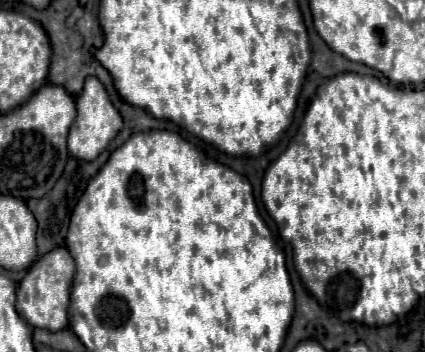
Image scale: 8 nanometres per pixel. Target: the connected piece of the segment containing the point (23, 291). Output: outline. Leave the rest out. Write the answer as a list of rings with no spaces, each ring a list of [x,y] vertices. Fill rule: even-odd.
[[[66,246],[52,248],[48,254],[38,258],[28,274],[22,278],[18,286],[18,300],[16,310],[18,314],[34,328],[46,328],[46,330],[62,330],[68,326],[68,300],[70,300],[70,284],[74,278],[74,260]]]

